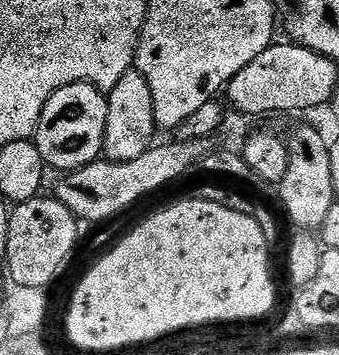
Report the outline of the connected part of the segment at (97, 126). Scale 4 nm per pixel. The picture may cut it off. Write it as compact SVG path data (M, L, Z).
M90 83L65 85L52 97L48 97L48 105L44 105L44 113L40 113L38 128L34 130L32 142L40 149L40 157L47 168L58 170L58 173L78 171L84 165L98 162L103 154L104 133L108 125L108 101L106 95Z

